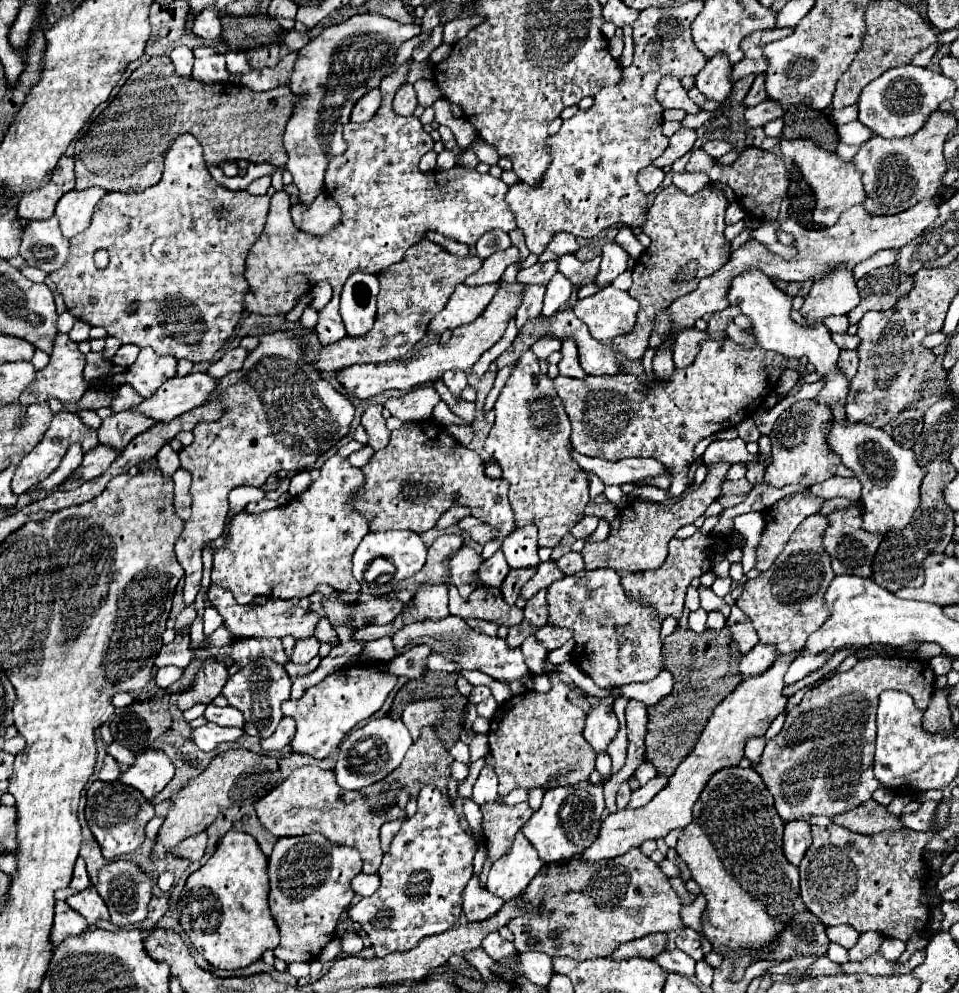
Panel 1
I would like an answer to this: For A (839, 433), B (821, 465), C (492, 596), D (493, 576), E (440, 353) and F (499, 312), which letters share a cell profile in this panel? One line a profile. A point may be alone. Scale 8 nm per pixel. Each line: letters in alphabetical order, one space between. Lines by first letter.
A
B
C
D
E F

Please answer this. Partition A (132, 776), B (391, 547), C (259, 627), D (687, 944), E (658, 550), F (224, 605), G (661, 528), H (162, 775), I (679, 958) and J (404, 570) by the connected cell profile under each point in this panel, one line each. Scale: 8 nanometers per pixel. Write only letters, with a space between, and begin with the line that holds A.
A H
B J
C F
D
E G
I

